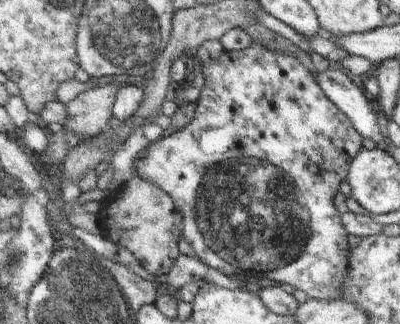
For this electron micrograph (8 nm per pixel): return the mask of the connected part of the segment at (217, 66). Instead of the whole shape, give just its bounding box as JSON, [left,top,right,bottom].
[133,41,363,301]

